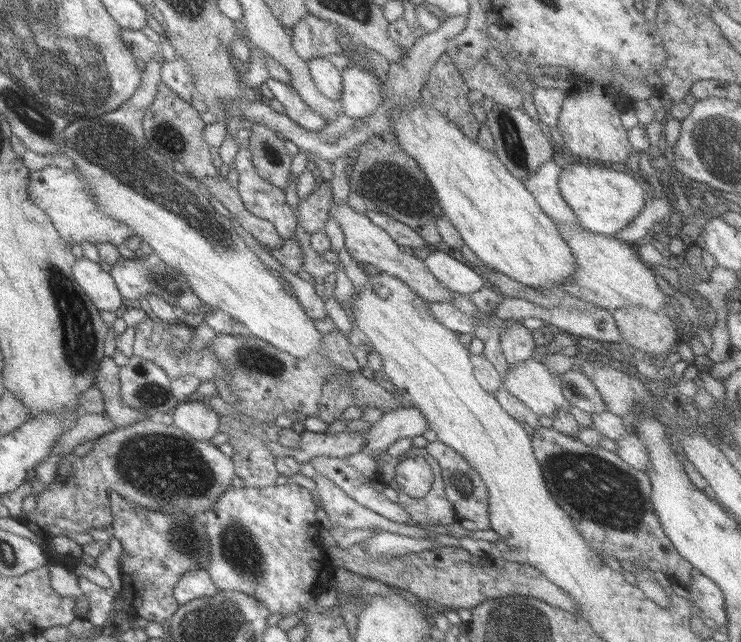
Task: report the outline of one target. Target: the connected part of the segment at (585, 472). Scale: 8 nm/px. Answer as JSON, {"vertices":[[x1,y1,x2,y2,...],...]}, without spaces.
{"vertices":[[537,428,530,437,531,450,551,497,559,508,571,518,579,536,597,555,607,554,613,560,626,563,638,562,649,570,660,572,671,582,683,586,690,580,692,565,678,555,670,540,665,536,662,526,657,522,657,516,651,510,649,498,651,495,650,482,645,473,630,468,619,460,615,454,601,447,589,447,581,442,564,436,551,428]]}

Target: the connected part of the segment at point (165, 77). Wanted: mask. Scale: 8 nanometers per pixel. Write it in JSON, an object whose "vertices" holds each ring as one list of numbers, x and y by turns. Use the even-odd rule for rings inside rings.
{"vertices":[[174,57,170,62,165,61,161,64,160,83,185,103,190,104,191,99,196,95,193,88,192,70,183,59]]}

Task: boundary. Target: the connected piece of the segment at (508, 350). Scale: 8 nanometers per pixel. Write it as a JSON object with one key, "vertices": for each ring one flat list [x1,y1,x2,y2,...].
{"vertices":[[507,320,508,328,499,334,500,347,507,364,519,364,533,358,535,346,532,334,521,324,519,320]]}

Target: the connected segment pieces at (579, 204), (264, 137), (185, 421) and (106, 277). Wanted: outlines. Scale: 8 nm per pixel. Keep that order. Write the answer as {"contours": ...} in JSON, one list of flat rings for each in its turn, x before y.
{"contours":[[[570,158,567,160,568,165,561,169,558,176,558,191,584,230,613,237,627,228,643,208,645,196,650,193,651,186,640,185,626,173,615,171,614,166]],[[253,124,248,129,246,148,254,171,275,188,284,190,290,174,291,157,283,147,283,139,262,124]],[[197,398,178,403,171,414,172,425,193,440,210,441,218,432,219,421,216,412,206,408]],[[83,256,76,258,72,277,99,311,114,312,121,306,121,296,111,275,103,271,98,263]]]}

